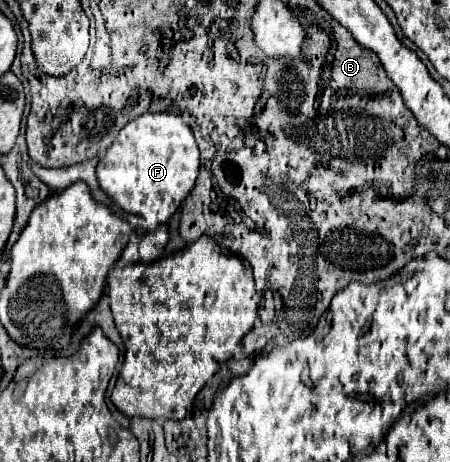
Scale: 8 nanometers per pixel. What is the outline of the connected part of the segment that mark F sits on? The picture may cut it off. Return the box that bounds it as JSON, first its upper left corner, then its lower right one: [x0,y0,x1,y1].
[97,113,199,223]

